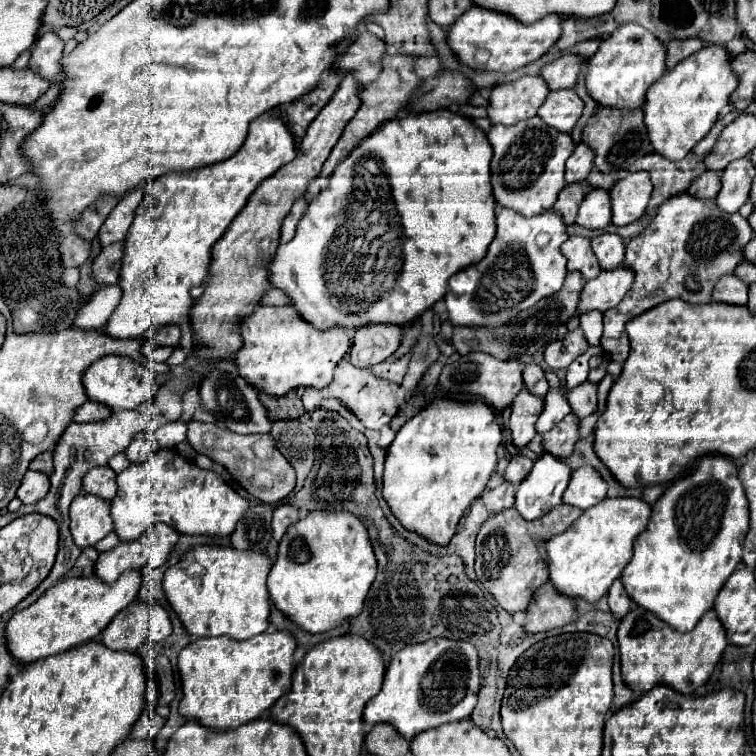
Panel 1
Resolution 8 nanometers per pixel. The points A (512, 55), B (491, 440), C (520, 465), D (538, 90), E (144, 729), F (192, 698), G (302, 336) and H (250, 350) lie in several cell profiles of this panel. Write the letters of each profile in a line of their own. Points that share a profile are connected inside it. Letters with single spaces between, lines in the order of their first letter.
A
B
C
D
E
F
G H

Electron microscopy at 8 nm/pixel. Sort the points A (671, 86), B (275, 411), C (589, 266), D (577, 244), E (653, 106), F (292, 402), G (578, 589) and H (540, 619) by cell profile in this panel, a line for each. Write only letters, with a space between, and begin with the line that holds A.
A E
B F
C D
G
H

